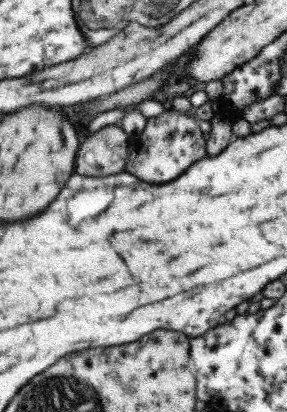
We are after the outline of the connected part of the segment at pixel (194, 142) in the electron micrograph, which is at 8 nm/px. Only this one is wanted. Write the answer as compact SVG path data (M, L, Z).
M171 107L160 115L146 119L144 130L130 138L124 171L146 183L168 183L176 179L191 163L205 156L205 140L195 117L177 112Z

